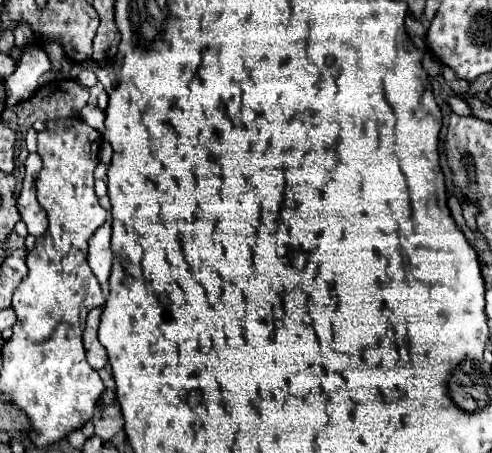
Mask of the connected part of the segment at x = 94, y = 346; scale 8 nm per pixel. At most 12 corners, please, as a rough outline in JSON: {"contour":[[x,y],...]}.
{"contour":[[100,310],[88,314],[84,328],[84,350],[92,368],[108,364],[104,346],[98,342],[96,330]]}

